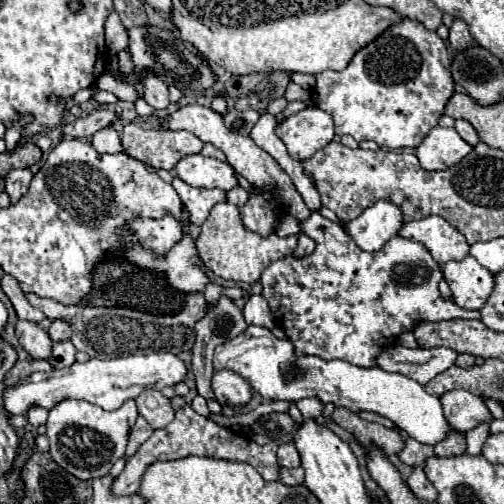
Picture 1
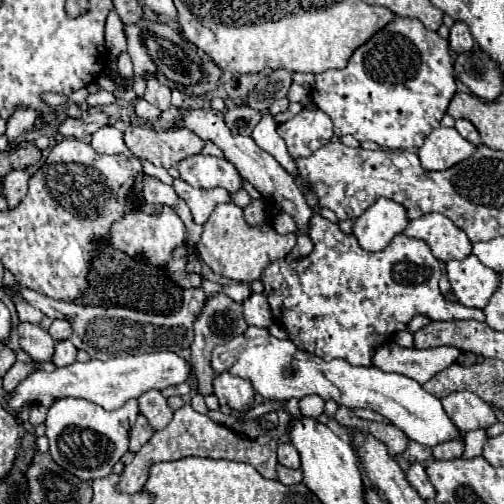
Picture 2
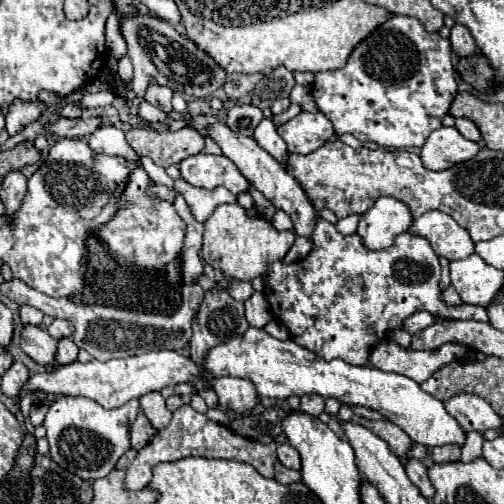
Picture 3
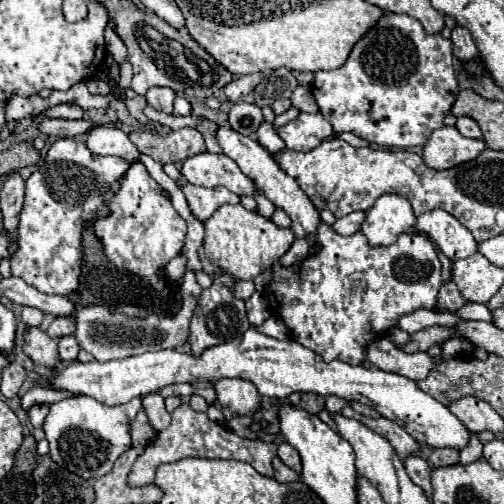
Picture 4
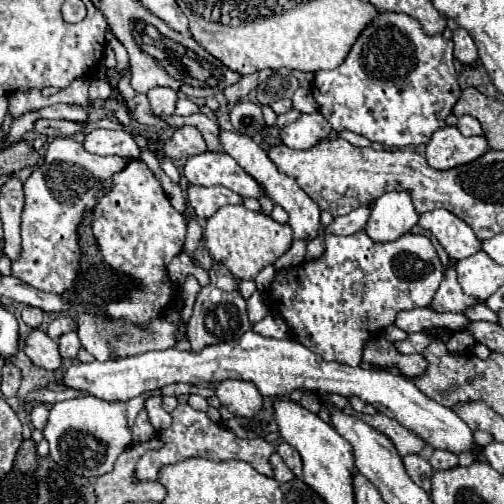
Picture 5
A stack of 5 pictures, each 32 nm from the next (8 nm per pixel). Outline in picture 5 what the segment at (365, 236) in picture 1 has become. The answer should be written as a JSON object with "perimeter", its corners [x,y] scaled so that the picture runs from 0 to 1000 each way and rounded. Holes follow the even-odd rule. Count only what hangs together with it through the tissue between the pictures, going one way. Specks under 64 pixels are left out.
{"perimeter":[[[810,377],[766,381],[746,397],[722,456],[742,480],[778,480],[813,460],[829,444],[829,433]]]}

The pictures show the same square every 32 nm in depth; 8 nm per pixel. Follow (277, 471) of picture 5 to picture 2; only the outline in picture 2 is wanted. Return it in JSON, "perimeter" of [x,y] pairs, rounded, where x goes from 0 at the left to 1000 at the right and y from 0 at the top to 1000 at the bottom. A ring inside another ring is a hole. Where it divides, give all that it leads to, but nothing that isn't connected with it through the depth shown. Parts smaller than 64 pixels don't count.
{"perimeter":[[[548,925],[548,937],[552,937],[552,952],[567,964],[575,960],[591,960],[599,956],[599,933],[579,933],[579,929],[563,929],[563,925]]]}

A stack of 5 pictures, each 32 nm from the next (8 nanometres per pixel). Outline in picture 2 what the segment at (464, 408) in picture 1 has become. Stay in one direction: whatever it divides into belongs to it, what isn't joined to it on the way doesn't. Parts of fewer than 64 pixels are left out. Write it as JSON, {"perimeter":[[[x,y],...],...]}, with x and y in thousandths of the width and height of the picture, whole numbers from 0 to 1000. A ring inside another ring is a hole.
{"perimeter":[[[925,774],[897,778],[893,786],[877,790],[877,806],[917,857],[968,849],[988,837],[972,802],[960,798],[956,790],[948,790],[944,782],[925,778]]]}

